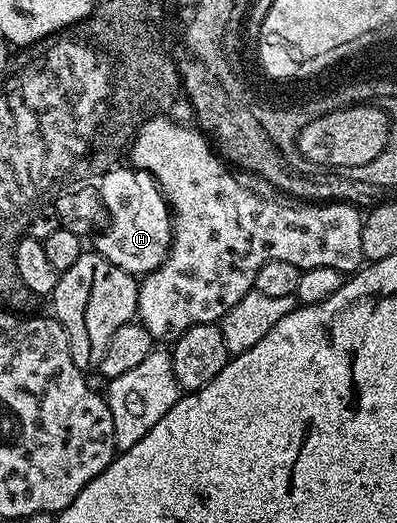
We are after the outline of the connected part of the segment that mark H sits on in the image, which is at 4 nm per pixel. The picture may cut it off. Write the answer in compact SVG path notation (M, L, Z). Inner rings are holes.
M121 168L111 169L101 191L107 224L96 234L95 249L123 271L134 275L154 273L169 254L169 245L173 242L173 218L169 202L161 193L153 174L146 169Z

